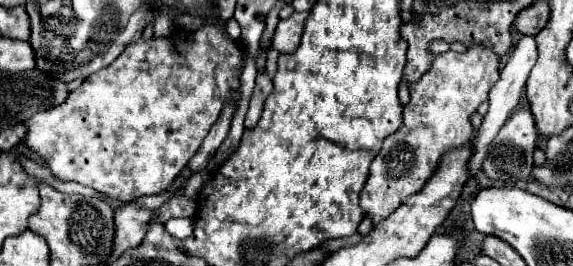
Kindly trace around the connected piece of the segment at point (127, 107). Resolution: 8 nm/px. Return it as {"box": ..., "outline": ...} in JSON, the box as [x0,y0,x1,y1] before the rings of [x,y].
{"box":[26,24,244,202],"outline":[[[210,24],[198,32],[174,30],[168,37],[132,42],[110,66],[88,76],[70,96],[56,108],[34,114],[26,120],[26,144],[38,152],[52,174],[64,182],[80,182],[122,202],[138,196],[158,194],[166,190],[188,160],[198,152],[210,126],[220,116],[222,104],[230,90],[238,90],[236,66],[244,52],[232,42],[224,24]]]}

